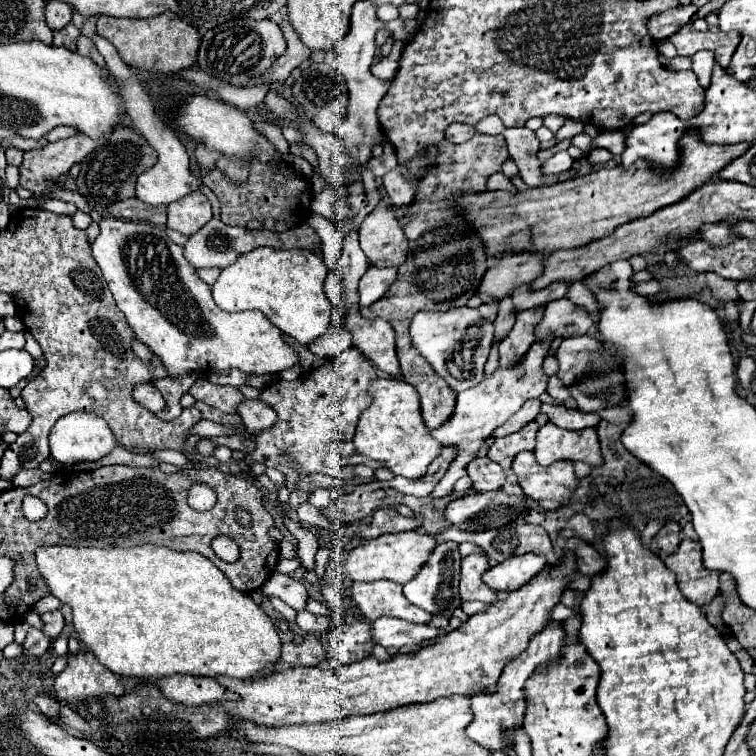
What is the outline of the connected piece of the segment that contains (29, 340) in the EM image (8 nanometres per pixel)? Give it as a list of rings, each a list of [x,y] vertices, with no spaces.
[[[24,332],[26,344],[24,349],[36,360],[43,357],[42,350],[38,344],[38,342],[34,339],[34,337],[30,334],[30,332]]]

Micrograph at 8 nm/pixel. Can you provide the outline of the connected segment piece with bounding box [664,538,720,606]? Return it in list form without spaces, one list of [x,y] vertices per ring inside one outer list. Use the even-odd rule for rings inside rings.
[[[684,538],[678,552],[670,554],[664,564],[676,572],[678,588],[696,606],[710,604],[718,594],[718,572],[710,572],[702,566],[702,546],[696,540]]]

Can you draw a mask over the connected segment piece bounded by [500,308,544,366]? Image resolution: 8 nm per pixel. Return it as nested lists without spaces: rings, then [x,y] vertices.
[[[544,308],[524,310],[516,316],[516,324],[510,334],[500,342],[500,366],[518,364],[528,352],[534,340],[534,330],[544,316]]]

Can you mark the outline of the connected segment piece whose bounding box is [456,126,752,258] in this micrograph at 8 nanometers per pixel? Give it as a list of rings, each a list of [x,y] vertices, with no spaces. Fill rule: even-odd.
[[[686,126],[686,132],[678,142],[680,162],[670,170],[658,170],[650,162],[638,160],[630,168],[602,168],[588,176],[552,186],[528,188],[518,194],[488,190],[456,200],[464,210],[464,216],[476,226],[478,236],[486,242],[486,252],[490,258],[494,258],[500,250],[552,254],[562,248],[584,246],[600,240],[630,220],[646,218],[656,210],[686,198],[690,192],[710,182],[728,162],[744,154],[750,146],[750,142],[740,142],[734,146],[706,144],[696,126]]]

